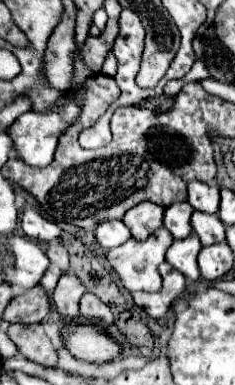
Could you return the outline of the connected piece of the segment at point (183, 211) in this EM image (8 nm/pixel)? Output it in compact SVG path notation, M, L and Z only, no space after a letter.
M174 202L166 208L164 212L164 226L170 230L170 234L180 240L186 238L192 232L190 226L190 216L192 216L192 206L188 202Z

